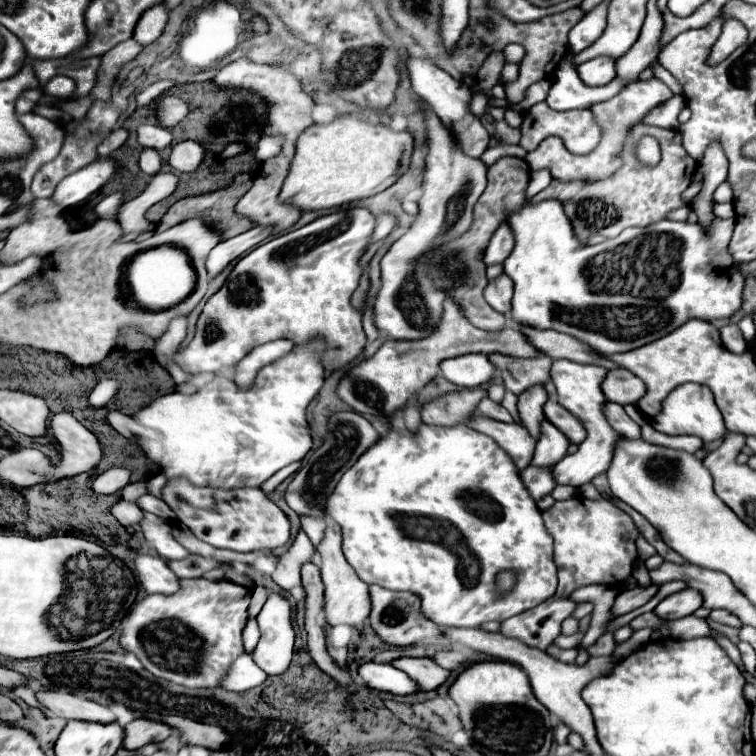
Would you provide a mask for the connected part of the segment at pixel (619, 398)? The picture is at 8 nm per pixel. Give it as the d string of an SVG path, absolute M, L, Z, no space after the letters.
M614 369L614 371L608 371L606 381L602 383L602 391L604 391L606 399L612 403L634 405L634 403L638 403L638 399L644 397L646 385L634 373L626 371L626 369Z

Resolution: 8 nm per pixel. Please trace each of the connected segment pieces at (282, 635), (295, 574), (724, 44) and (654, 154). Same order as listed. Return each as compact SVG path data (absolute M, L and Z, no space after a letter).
M270 593L266 599L264 609L258 615L258 627L260 627L260 641L256 645L256 649L252 651L254 661L262 667L262 671L266 671L268 675L280 675L288 669L290 661L292 661L292 649L294 649L294 629L292 629L292 621L290 621L290 605L288 601L280 595L280 593Z
M300 531L292 543L292 547L278 557L276 571L272 573L272 579L282 587L282 589L292 589L300 585L300 567L310 561L317 551L313 547L310 539L306 537L304 531Z
M726 18L721 35L713 45L707 59L708 65L718 65L739 46L746 43L748 30L736 19Z
M644 137L640 140L636 147L635 155L639 161L644 161L644 163L658 163L661 159L660 145L658 141L651 137Z

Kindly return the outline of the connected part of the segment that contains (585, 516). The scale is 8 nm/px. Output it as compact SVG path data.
M572 497L568 501L556 501L550 509L542 513L546 529L554 537L554 561L558 567L558 597L568 597L576 587L602 583L602 585L620 585L632 575L632 565L636 561L636 537L640 535L634 521L628 513L618 509L610 499L586 499Z

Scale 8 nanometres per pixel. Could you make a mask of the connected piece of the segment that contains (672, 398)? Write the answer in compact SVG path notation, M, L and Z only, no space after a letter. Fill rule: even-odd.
M684 383L676 387L662 403L662 411L652 419L652 427L666 435L696 435L704 443L720 439L726 433L724 419L714 403L714 395L706 385Z

